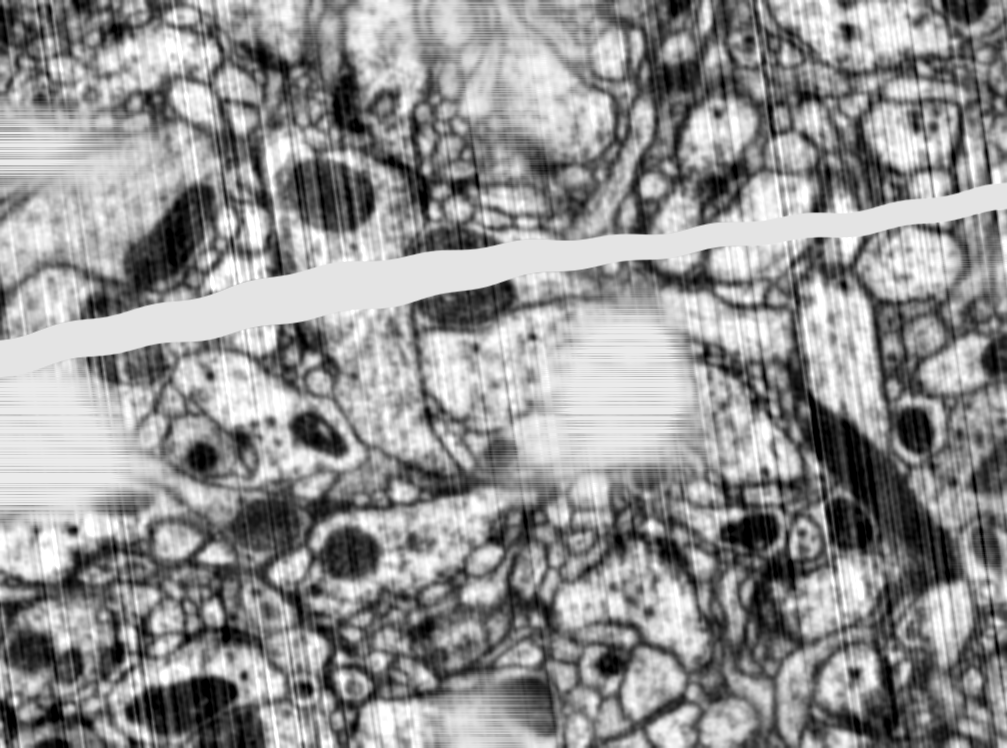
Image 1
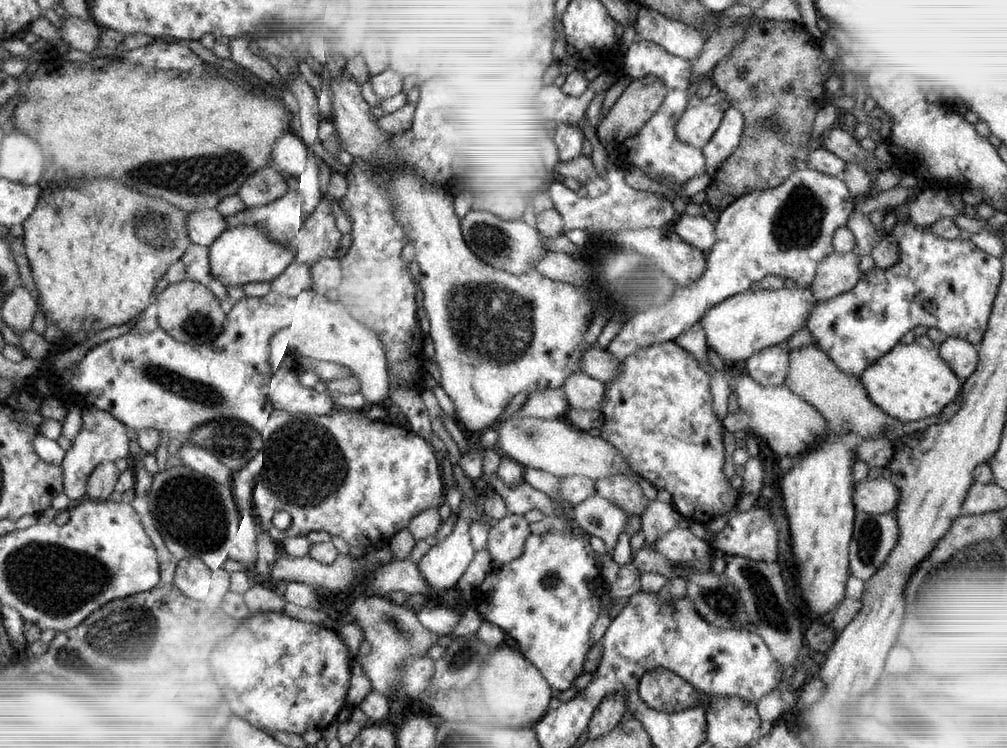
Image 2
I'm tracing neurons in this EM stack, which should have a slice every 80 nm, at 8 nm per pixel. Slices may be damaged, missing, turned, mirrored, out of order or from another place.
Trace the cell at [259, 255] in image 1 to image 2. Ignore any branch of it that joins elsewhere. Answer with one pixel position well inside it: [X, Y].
[244, 254]

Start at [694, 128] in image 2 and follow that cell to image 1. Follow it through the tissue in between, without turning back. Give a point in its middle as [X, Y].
[609, 56]

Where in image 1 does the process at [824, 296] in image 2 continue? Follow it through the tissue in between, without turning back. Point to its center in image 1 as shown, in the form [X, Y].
[790, 152]

